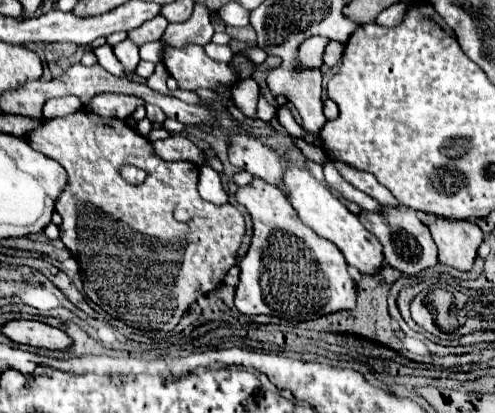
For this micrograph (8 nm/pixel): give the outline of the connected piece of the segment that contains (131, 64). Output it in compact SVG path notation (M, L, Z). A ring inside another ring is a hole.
M130 39L114 45L114 55L118 57L118 61L122 63L124 67L124 77L139 83L146 83L146 80L136 75L136 65L140 61L140 55L138 55L138 45Z

